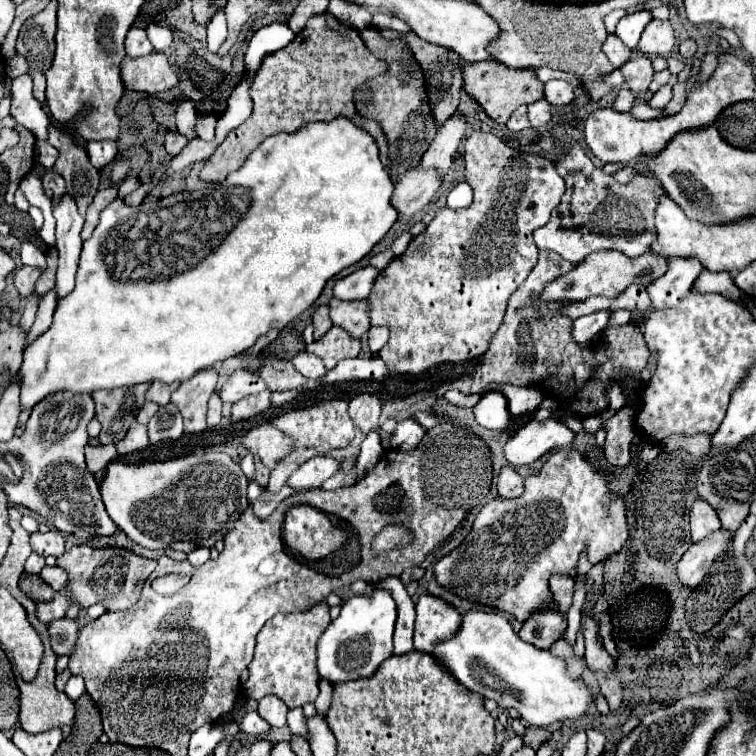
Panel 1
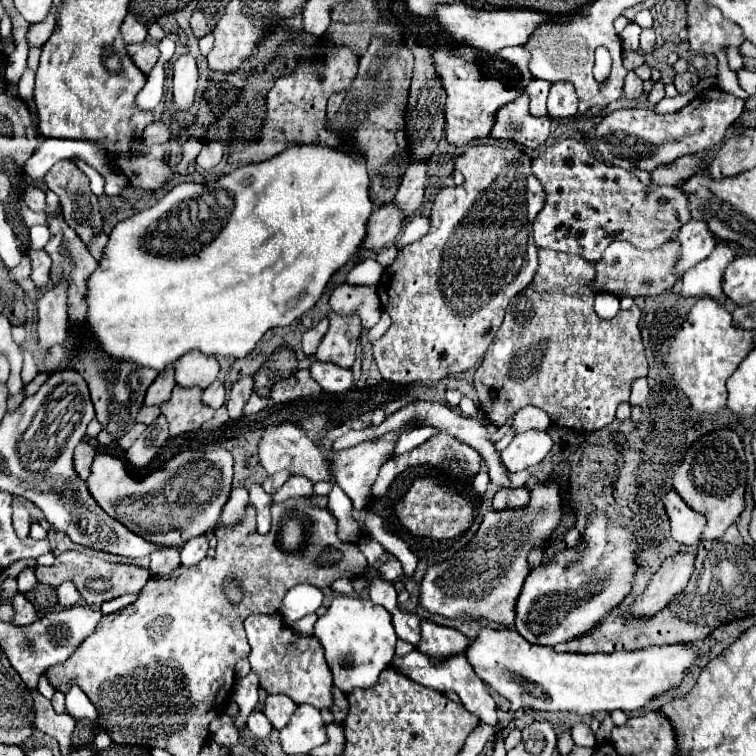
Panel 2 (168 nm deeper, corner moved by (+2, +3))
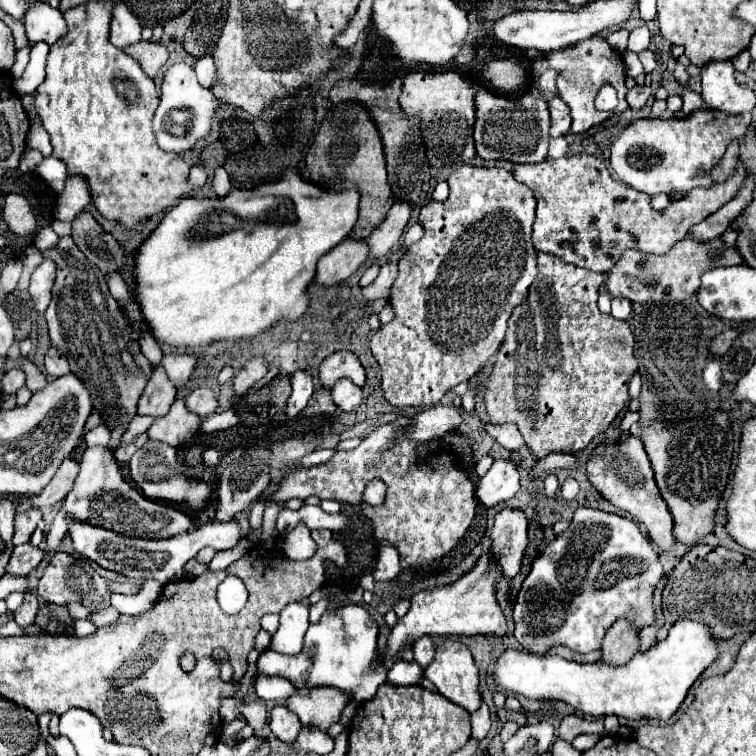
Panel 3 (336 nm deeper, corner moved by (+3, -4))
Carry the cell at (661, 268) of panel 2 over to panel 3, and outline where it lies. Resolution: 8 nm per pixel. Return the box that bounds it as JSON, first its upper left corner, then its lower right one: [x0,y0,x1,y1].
[606,239,742,303]

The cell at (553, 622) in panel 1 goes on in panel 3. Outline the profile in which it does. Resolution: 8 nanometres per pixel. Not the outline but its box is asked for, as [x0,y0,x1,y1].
[514,507,664,655]

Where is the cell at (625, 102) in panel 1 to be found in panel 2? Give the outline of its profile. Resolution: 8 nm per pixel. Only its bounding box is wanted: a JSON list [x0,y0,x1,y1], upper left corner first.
[623,72,643,100]

